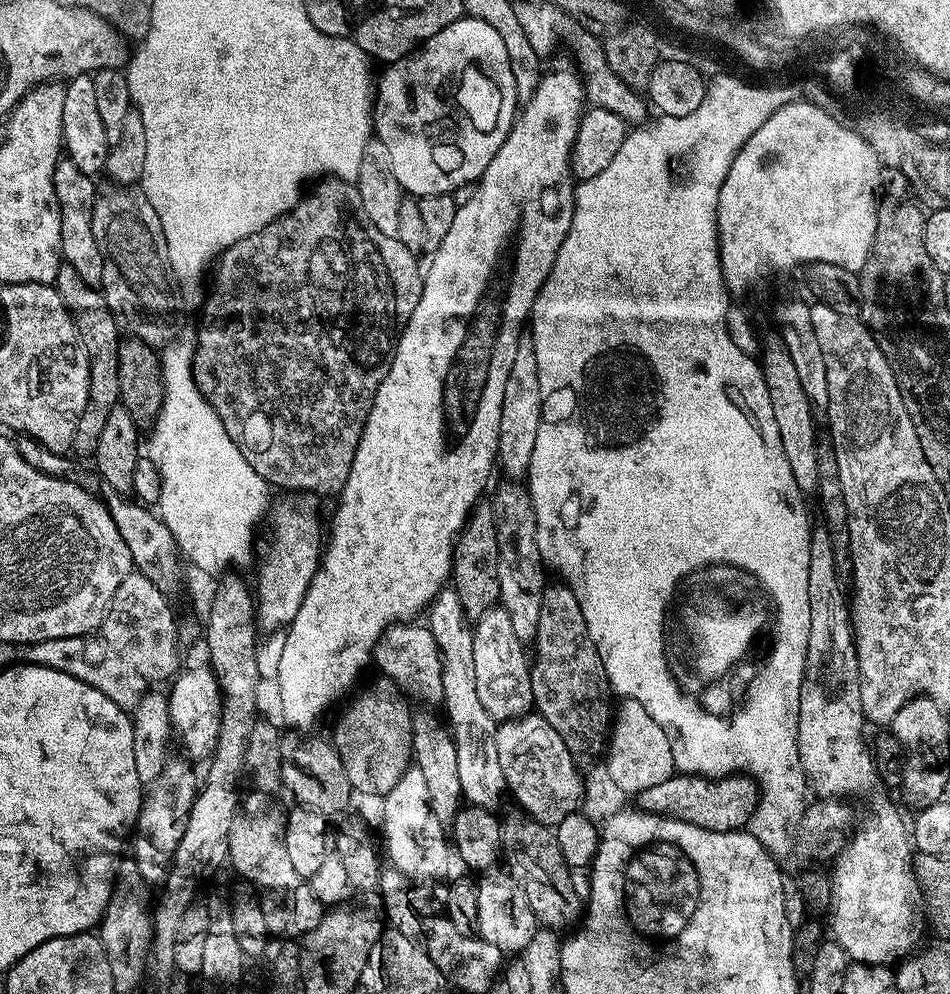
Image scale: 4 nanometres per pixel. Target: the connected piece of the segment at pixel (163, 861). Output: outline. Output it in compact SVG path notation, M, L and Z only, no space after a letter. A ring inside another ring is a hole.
M173 757L166 764L159 780L147 789L134 825L136 837L130 840L130 856L135 860L142 878L149 882L163 881L168 875L178 850L178 842L182 842L182 830L186 830L192 803L196 800L198 776L196 780L192 773L193 765L187 759L184 760Z

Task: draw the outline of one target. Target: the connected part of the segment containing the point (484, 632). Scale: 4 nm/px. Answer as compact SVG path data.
M493 614L472 629L472 641L474 642L474 686L478 686L478 698L482 706L486 706L486 714L490 714L497 722L519 720L529 715L534 708L530 660L527 655L524 657L526 646L520 641L518 634L514 634L514 624Z

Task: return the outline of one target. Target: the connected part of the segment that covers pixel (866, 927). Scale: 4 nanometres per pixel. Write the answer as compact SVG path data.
M888 800L874 805L872 816L866 817L864 825L861 828L859 825L848 837L848 843L835 857L832 866L830 875L834 898L830 909L830 932L831 935L832 932L836 935L833 936L835 943L844 947L849 961L859 964L892 966L903 961L913 951L911 948L919 942L920 935L926 932L926 916L922 911L920 883L916 880L914 845L909 821L904 821L903 814Z

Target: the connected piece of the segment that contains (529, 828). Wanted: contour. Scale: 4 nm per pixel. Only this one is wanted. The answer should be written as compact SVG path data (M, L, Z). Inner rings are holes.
M527 814L519 815L505 815L500 826L503 867L512 875L514 882L522 886L530 902L530 910L534 910L543 927L545 924L548 928L571 929L581 919L582 896L576 893L576 884L572 881L575 880L574 874L562 858L562 846L558 846L556 833L549 825L539 824Z

